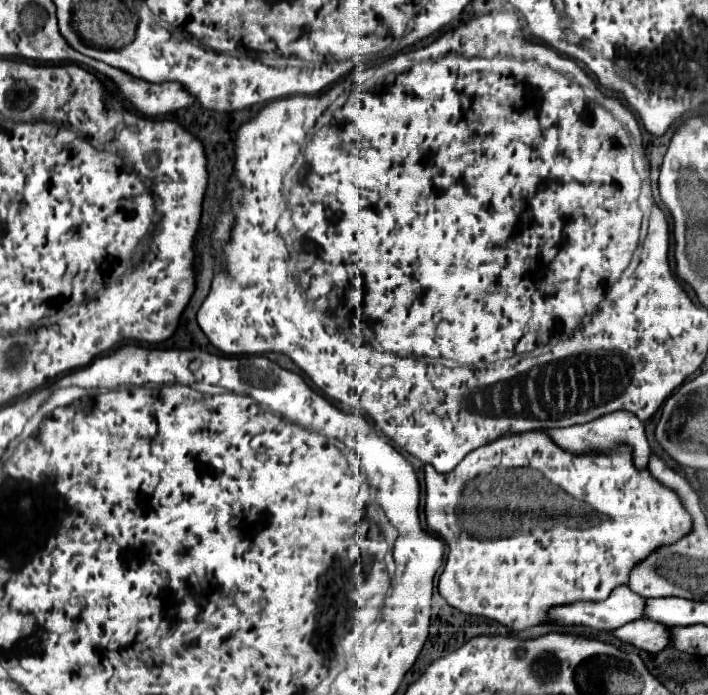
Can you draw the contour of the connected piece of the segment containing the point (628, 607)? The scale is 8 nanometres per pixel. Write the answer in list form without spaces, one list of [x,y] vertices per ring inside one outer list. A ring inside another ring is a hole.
[[[626,585],[616,587],[604,601],[576,601],[564,609],[552,609],[556,625],[586,625],[598,631],[612,631],[630,621],[642,619],[644,599]]]

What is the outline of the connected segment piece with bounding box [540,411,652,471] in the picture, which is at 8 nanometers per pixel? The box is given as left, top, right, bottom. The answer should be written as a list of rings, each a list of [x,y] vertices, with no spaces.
[[[616,411],[604,417],[598,417],[594,421],[582,423],[582,425],[570,425],[570,427],[562,427],[562,429],[540,429],[542,433],[548,433],[548,437],[552,437],[554,441],[558,441],[558,445],[562,449],[568,449],[570,453],[598,453],[598,451],[612,451],[620,445],[628,445],[632,447],[632,459],[636,469],[646,469],[648,461],[650,461],[650,445],[644,433],[644,423],[628,413],[628,411]]]

